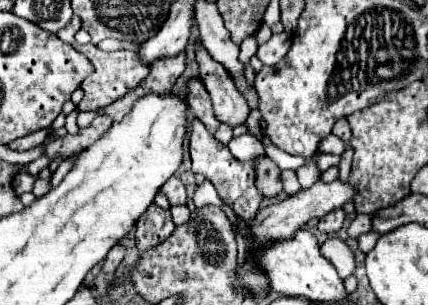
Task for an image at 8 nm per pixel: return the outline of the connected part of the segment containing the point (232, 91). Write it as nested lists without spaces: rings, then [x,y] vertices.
[[[200,40],[196,42],[196,62],[200,66],[200,78],[212,98],[216,118],[230,126],[244,124],[250,114],[246,98],[242,98],[242,92],[238,90],[238,86],[234,86],[234,80],[230,78],[230,74],[226,74],[224,66],[220,62],[214,62],[214,58],[206,54]]]

